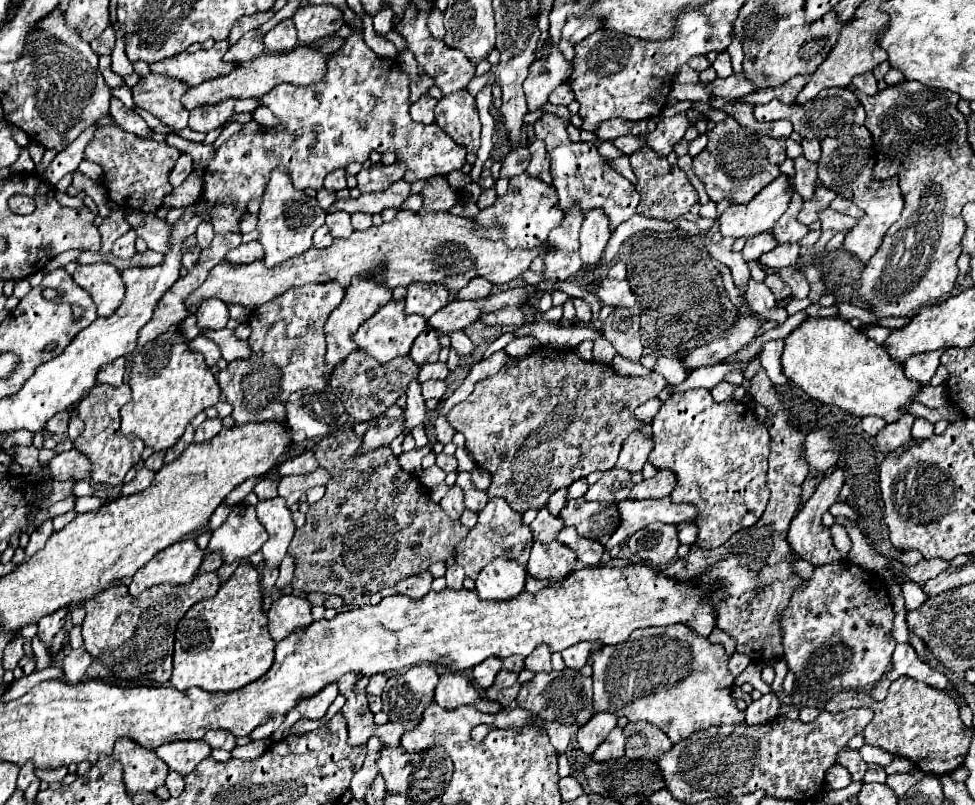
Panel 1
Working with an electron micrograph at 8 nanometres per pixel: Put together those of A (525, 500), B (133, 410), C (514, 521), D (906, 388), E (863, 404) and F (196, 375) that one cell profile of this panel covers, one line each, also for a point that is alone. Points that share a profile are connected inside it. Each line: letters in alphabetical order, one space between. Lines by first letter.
A
B F
C
D E

